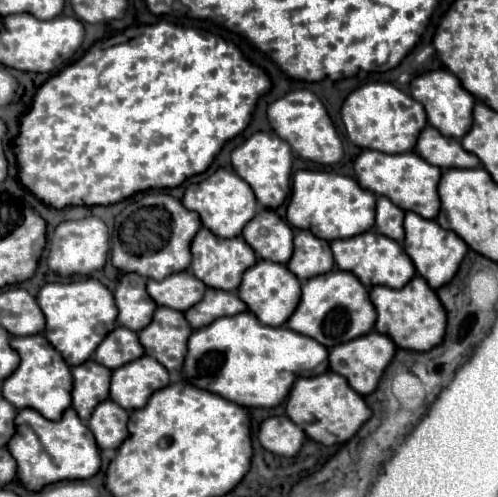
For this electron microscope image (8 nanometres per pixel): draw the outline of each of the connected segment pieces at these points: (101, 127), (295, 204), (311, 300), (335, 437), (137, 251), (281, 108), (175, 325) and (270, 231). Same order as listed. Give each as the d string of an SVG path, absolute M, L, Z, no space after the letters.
M160 21L156 25L150 25L140 37L130 39L128 43L120 43L120 45L114 45L108 49L90 47L84 57L66 65L58 75L50 77L44 85L38 87L38 91L32 99L30 111L24 113L20 119L20 133L10 143L12 151L16 155L16 161L18 161L18 179L34 197L38 197L40 201L44 201L46 205L50 205L54 209L72 207L72 205L88 205L88 207L112 205L112 203L132 197L138 191L178 187L188 177L204 173L210 167L214 155L222 149L222 145L246 129L252 109L256 105L256 99L268 89L270 89L268 75L262 73L252 63L248 63L234 43L224 41L222 37L212 35L208 31L198 31L198 29L194 31L192 27L178 27L178 25Z
M296 171L292 183L290 203L286 207L286 219L292 227L310 231L312 235L334 241L350 239L354 235L366 233L374 225L374 207L376 195L362 189L354 179L342 177L330 171Z
M334 269L328 271L326 275L308 279L302 285L300 303L292 313L292 317L288 319L286 327L296 333L308 335L316 339L320 345L332 349L338 345L338 341L346 343L350 339L356 339L358 335L366 335L374 327L374 321L376 321L376 311L368 299L368 289L362 287L362 283L358 283L356 275Z
M326 371L322 375L314 377L300 377L296 379L288 401L286 401L286 413L288 417L304 429L304 433L322 445L336 445L346 443L364 421L372 415L364 399L350 389L346 379L334 371Z
M166 193L144 195L140 201L124 207L116 217L112 233L112 265L120 271L134 271L152 279L164 279L166 275L184 271L190 265L190 239L200 225L198 215L188 211L176 197Z
M298 89L292 91L280 99L276 99L270 107L268 107L268 121L272 125L272 129L276 131L276 135L280 139L286 139L290 143L290 147L304 159L320 163L320 165L332 165L338 163L344 155L342 151L342 143L336 135L336 129L322 105L322 101L306 91L306 89Z
M158 307L150 325L144 327L142 331L138 331L138 337L140 337L140 343L146 351L146 355L158 359L168 371L180 371L184 357L186 357L186 341L188 341L190 333L192 333L192 327L186 323L184 313L174 311L170 307Z
M262 209L250 223L246 223L242 237L260 259L288 263L292 255L292 229L274 211Z

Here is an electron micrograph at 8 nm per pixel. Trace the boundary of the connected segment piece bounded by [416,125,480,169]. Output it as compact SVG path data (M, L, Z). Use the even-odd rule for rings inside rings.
M426 125L420 131L418 143L416 143L416 153L440 169L450 169L450 167L472 169L472 167L478 167L478 163L480 163L480 159L474 153L468 153L460 145L458 139L454 139L454 137L448 139L430 125Z

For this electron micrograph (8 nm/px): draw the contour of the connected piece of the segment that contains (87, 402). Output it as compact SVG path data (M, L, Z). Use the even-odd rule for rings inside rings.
M88 359L76 367L72 367L74 387L72 387L72 409L86 423L94 411L94 407L108 399L110 389L110 369Z

